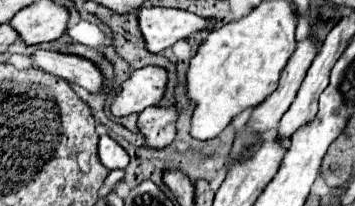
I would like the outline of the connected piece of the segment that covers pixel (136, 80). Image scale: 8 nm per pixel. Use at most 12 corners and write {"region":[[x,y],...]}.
{"region":[[162,67],[136,69],[110,103],[114,117],[156,105],[166,89]]}

